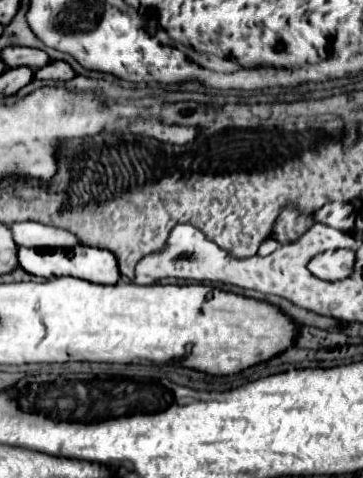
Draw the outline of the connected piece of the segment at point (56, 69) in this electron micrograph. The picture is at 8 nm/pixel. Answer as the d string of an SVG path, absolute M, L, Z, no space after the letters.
M51 61L49 65L41 67L35 71L37 79L53 79L53 81L69 81L75 77L75 71L71 69L71 65L67 61Z

